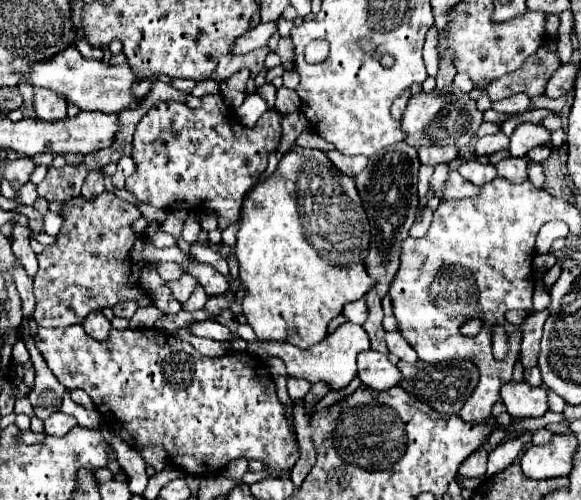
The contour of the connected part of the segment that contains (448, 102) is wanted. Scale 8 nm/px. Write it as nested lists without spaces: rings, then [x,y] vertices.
[[[431,90],[431,92],[419,92],[411,94],[409,104],[403,112],[403,130],[407,132],[405,142],[411,146],[423,146],[423,144],[437,144],[437,146],[447,146],[447,144],[461,144],[467,146],[473,138],[477,128],[483,122],[483,112],[477,110],[477,104],[473,98],[469,98],[469,92],[461,90]]]

